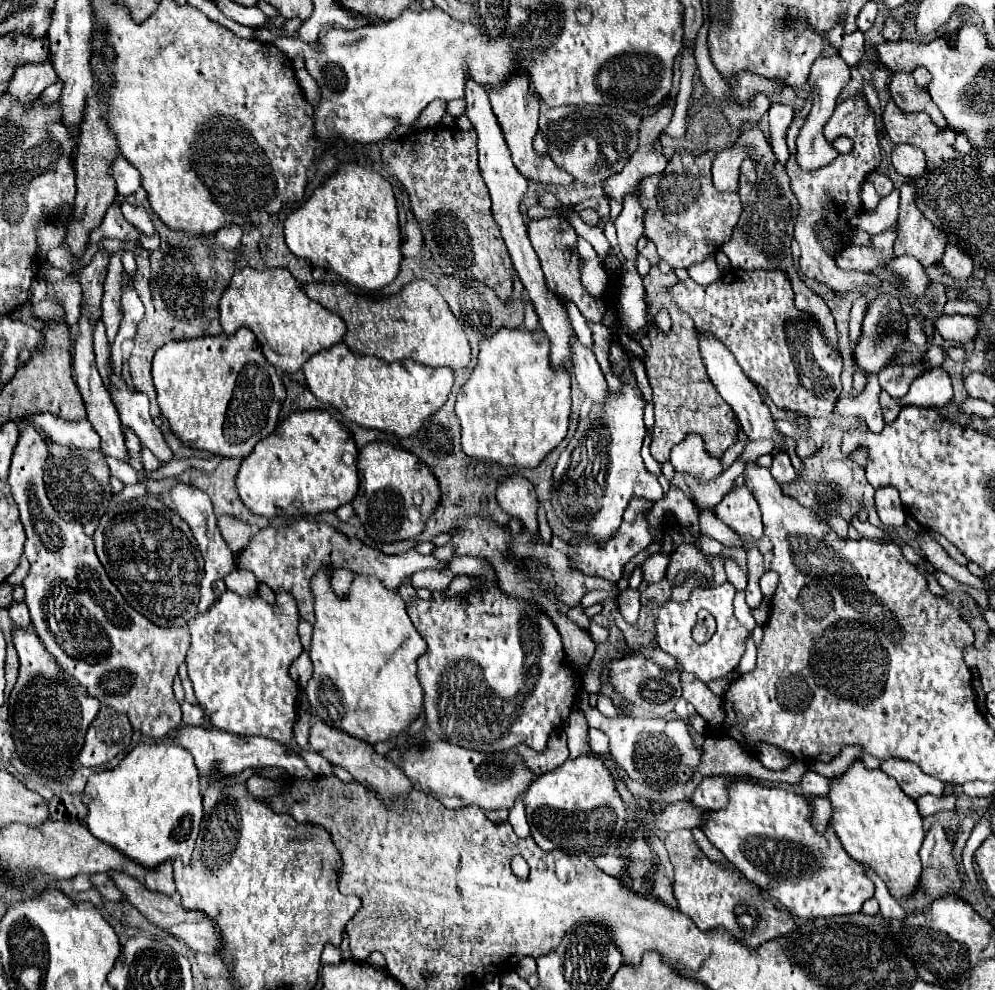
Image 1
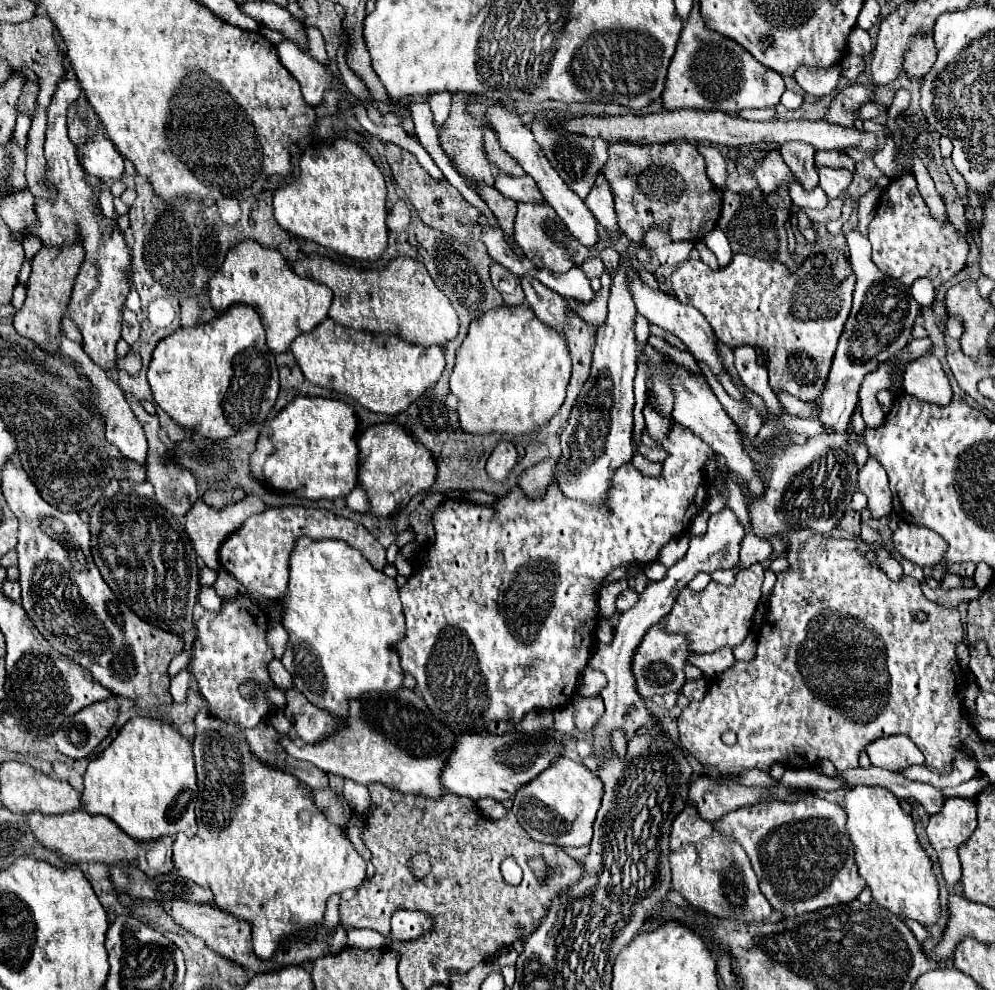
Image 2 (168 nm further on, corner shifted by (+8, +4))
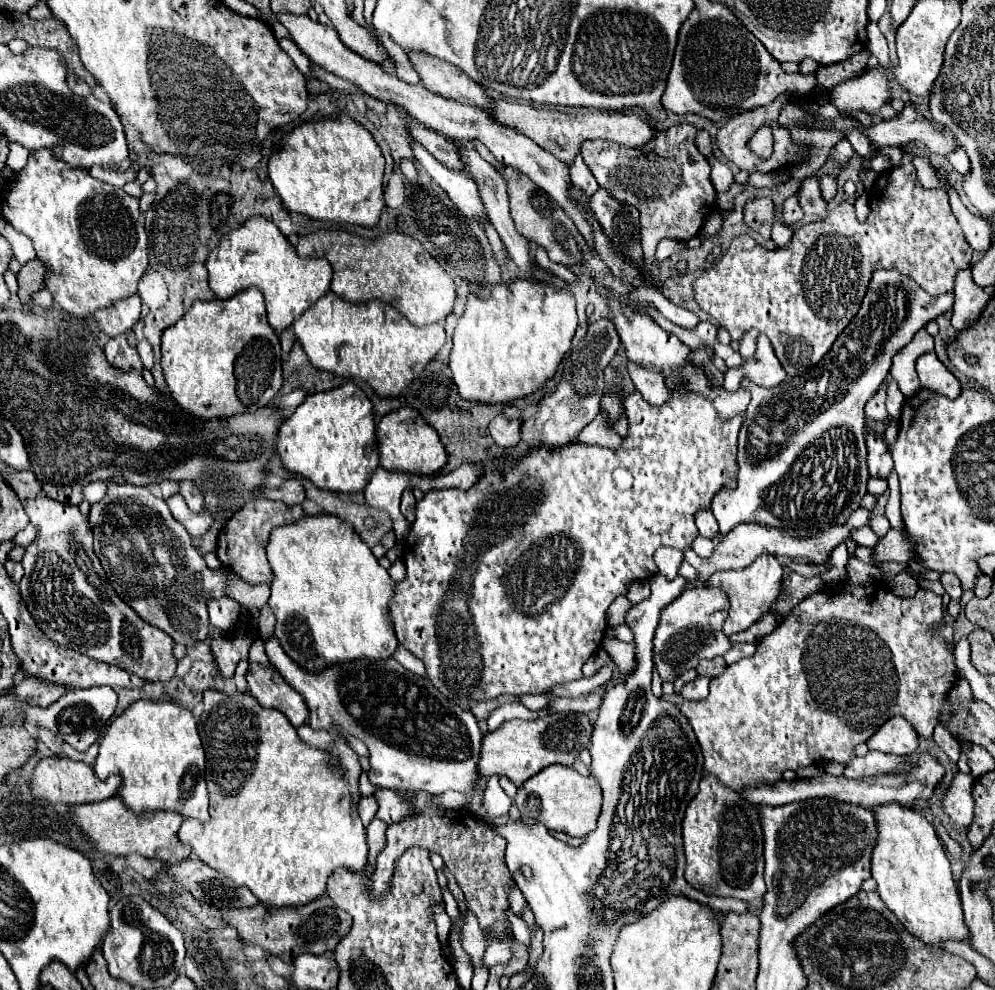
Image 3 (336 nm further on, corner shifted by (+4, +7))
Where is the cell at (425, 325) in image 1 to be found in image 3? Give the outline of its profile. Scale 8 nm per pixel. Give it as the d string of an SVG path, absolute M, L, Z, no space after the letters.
M315 230L299 236L299 256L327 258L333 266L331 290L349 302L381 298L391 302L409 322L427 326L445 320L453 310L455 284L445 268L415 238L401 232L387 232L381 238L361 238L345 230Z

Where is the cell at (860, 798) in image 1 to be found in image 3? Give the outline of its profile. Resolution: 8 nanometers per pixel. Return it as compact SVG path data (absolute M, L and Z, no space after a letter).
M883 804L875 808L879 840L873 850L871 872L877 882L877 892L897 920L923 940L929 948L943 948L947 940L967 940L969 932L963 920L959 888L951 874L951 864L945 856L935 828L917 812L899 804Z

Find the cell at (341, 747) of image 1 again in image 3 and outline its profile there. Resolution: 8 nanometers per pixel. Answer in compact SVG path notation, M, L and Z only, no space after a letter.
M249 664L247 682L251 694L263 708L279 708L293 726L301 726L309 718L303 696L293 690L273 666Z

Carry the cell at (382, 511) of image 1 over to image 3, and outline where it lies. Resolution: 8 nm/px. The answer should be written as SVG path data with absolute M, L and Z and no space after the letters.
M399 408L385 414L377 424L377 440L381 466L385 470L401 470L409 474L415 472L433 476L447 464L447 452L439 434L413 408Z

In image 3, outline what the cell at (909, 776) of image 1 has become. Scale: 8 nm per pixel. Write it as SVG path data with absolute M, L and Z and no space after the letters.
M895 716L887 720L871 738L869 738L869 750L907 756L917 750L917 732L915 728L901 716Z

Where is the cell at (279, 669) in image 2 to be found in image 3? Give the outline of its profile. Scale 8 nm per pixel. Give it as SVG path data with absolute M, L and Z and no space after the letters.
M257 638L255 644L251 644L251 648L249 648L249 662L257 662L257 664L263 664L263 666L269 666L269 660L265 656L261 638Z

